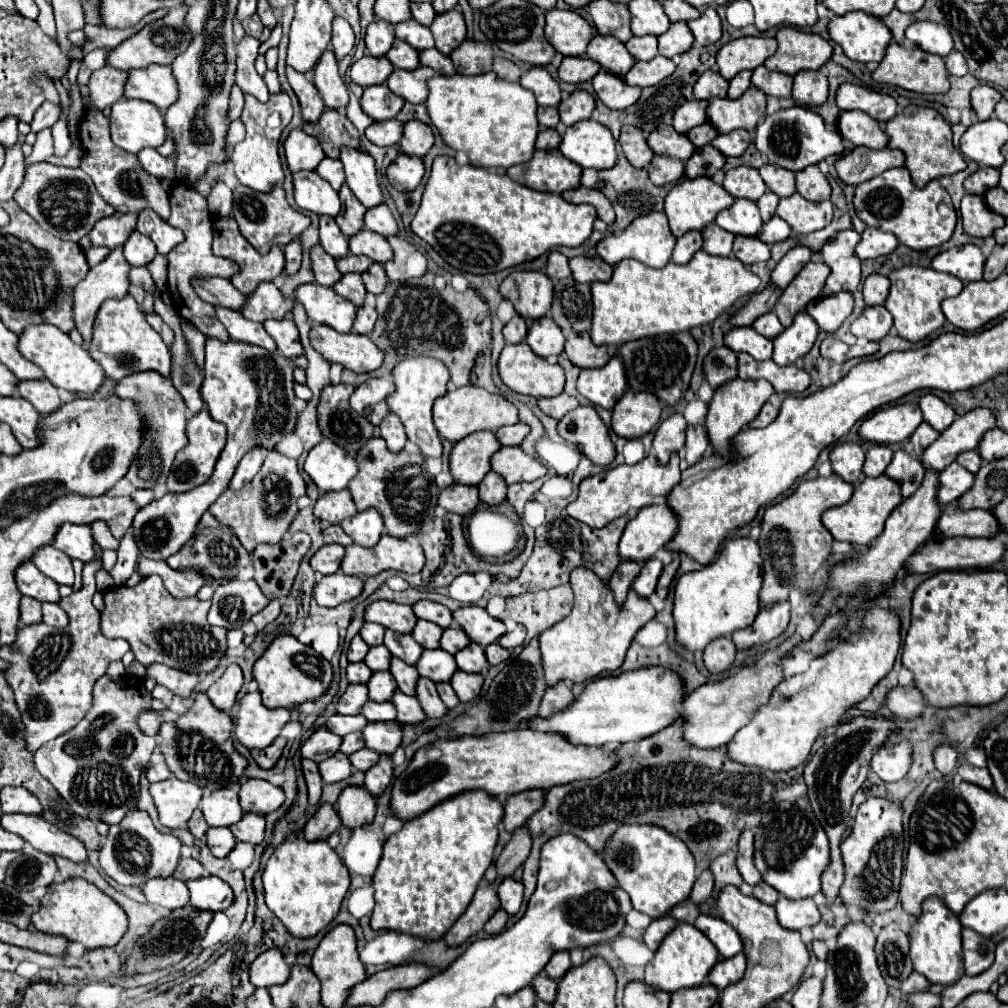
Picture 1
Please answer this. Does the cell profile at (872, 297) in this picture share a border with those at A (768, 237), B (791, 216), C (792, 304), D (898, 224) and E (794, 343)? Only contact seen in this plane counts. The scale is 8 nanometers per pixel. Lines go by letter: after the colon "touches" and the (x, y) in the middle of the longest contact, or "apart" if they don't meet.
A: apart
B: apart
C: apart
D: apart
E: apart

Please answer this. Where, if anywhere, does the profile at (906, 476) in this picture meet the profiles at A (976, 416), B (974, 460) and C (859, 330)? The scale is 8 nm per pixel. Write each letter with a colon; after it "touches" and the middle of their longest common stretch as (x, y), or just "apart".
A: touches (922, 462)
B: apart
C: apart

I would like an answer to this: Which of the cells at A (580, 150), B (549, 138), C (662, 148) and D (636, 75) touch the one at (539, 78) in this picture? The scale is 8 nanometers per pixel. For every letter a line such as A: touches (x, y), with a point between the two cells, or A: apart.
A: apart
B: apart
C: apart
D: apart

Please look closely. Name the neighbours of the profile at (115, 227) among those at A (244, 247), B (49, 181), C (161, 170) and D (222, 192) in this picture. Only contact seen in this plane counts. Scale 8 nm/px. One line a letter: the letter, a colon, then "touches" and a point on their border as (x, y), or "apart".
A: apart
B: touches (98, 220)
C: apart
D: apart

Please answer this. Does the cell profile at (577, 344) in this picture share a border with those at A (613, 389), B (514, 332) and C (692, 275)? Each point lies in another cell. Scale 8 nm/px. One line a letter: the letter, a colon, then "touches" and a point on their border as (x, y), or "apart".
A: touches (596, 367)
B: apart
C: touches (594, 342)

